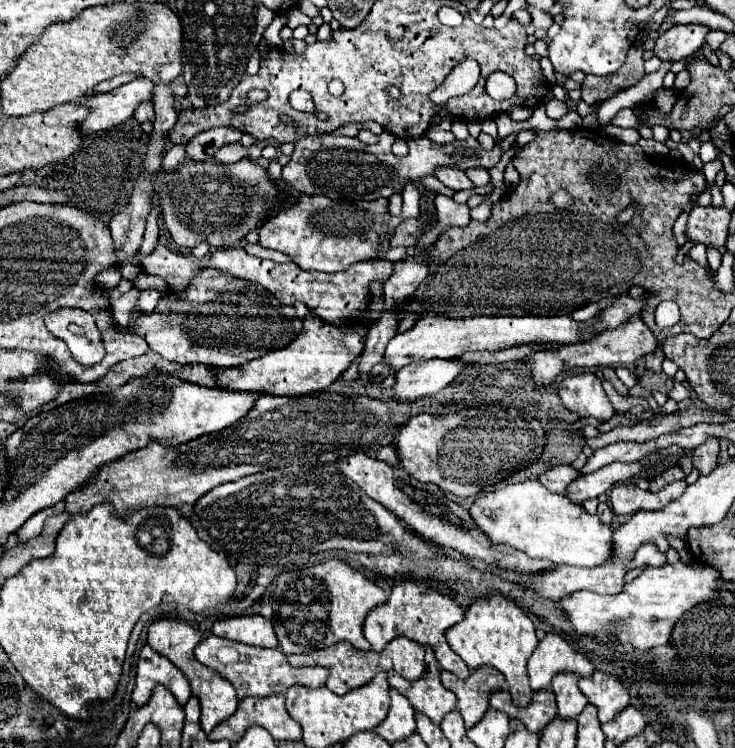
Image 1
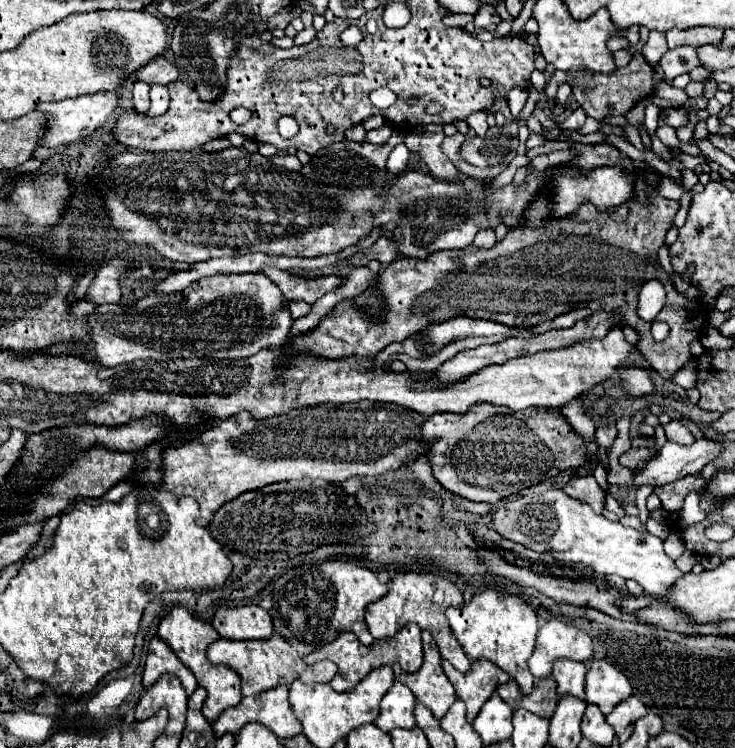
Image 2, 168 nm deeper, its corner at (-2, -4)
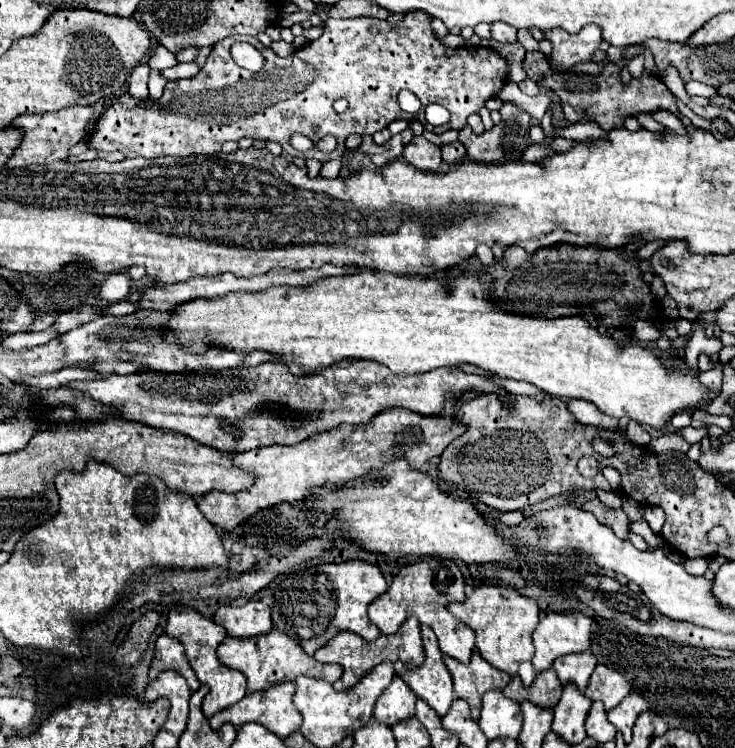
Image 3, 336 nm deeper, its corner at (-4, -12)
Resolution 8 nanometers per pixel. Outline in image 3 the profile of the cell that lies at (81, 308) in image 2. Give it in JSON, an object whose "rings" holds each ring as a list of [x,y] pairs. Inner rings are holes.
{"rings":[[[48,328],[44,332],[18,332],[18,334],[12,334],[10,338],[6,338],[2,342],[2,348],[4,350],[22,350],[22,348],[32,348],[32,346],[38,346],[38,344],[44,344],[48,342],[50,338],[56,338],[58,332],[54,332],[54,328]]]}

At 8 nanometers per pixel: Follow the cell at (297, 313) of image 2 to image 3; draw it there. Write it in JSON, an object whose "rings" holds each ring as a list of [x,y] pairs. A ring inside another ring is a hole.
{"rings":[[[362,270],[352,276],[326,278],[308,288],[278,286],[254,294],[240,292],[224,298],[198,298],[174,310],[170,328],[178,330],[180,344],[188,346],[192,352],[204,352],[208,346],[224,346],[240,352],[270,350],[280,354],[296,374],[312,374],[344,358],[378,360],[392,372],[402,374],[422,374],[440,366],[456,366],[462,362],[476,364],[490,374],[530,382],[562,400],[588,400],[608,416],[628,416],[630,420],[652,428],[666,426],[676,410],[704,406],[716,398],[716,394],[706,390],[696,376],[664,370],[650,348],[642,348],[638,344],[618,348],[610,336],[600,334],[578,316],[534,320],[506,314],[488,304],[488,284],[490,276],[458,276],[458,280],[448,288],[437,279]]]}

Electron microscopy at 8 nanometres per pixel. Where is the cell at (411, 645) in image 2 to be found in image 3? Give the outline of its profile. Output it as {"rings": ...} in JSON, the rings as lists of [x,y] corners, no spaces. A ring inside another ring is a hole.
{"rings":[[[408,618],[400,630],[392,636],[380,636],[376,642],[366,642],[358,634],[352,632],[342,632],[334,636],[326,646],[322,646],[316,654],[314,660],[322,664],[340,664],[344,668],[342,678],[332,684],[337,691],[348,690],[354,684],[358,684],[368,672],[372,672],[378,664],[382,662],[404,662],[404,664],[414,664],[420,666],[424,662],[424,648],[422,648],[422,638],[420,638],[420,624],[416,618]]]}

